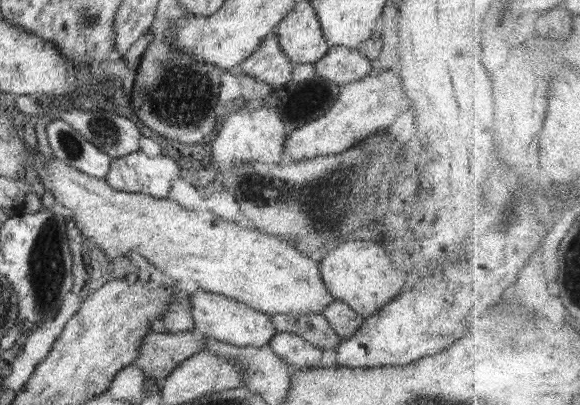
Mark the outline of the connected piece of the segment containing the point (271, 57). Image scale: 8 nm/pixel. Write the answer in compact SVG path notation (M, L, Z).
M270 33L261 45L259 45L259 49L252 56L249 56L239 68L241 68L243 74L247 74L258 81L264 82L267 88L271 86L277 87L292 79L291 70L293 70L294 64L289 60L283 53L281 45L279 45L278 34Z

